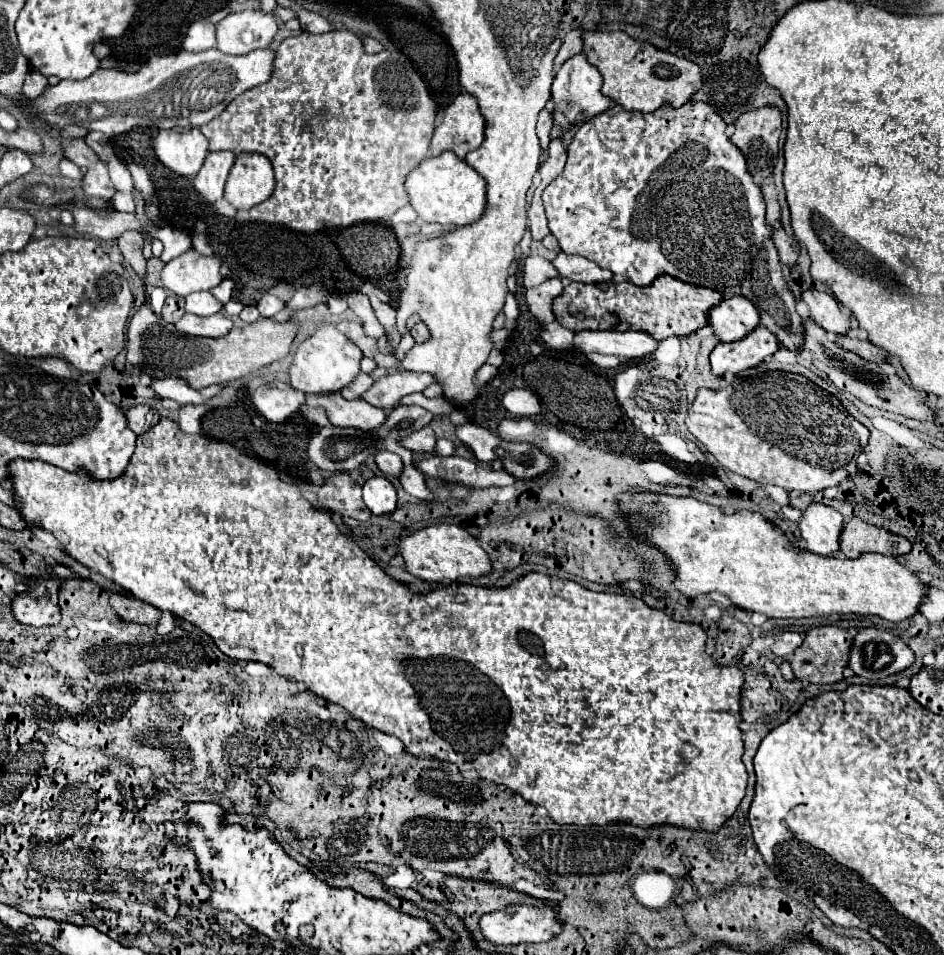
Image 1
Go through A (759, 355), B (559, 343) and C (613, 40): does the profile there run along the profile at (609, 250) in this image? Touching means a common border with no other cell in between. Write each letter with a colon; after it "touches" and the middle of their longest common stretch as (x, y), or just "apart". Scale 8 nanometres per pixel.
A: touches (771, 332)
B: apart
C: touches (652, 110)

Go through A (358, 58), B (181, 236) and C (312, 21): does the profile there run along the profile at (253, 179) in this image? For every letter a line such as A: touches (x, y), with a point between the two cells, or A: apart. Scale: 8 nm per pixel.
A: touches (272, 169)
B: apart
C: apart

